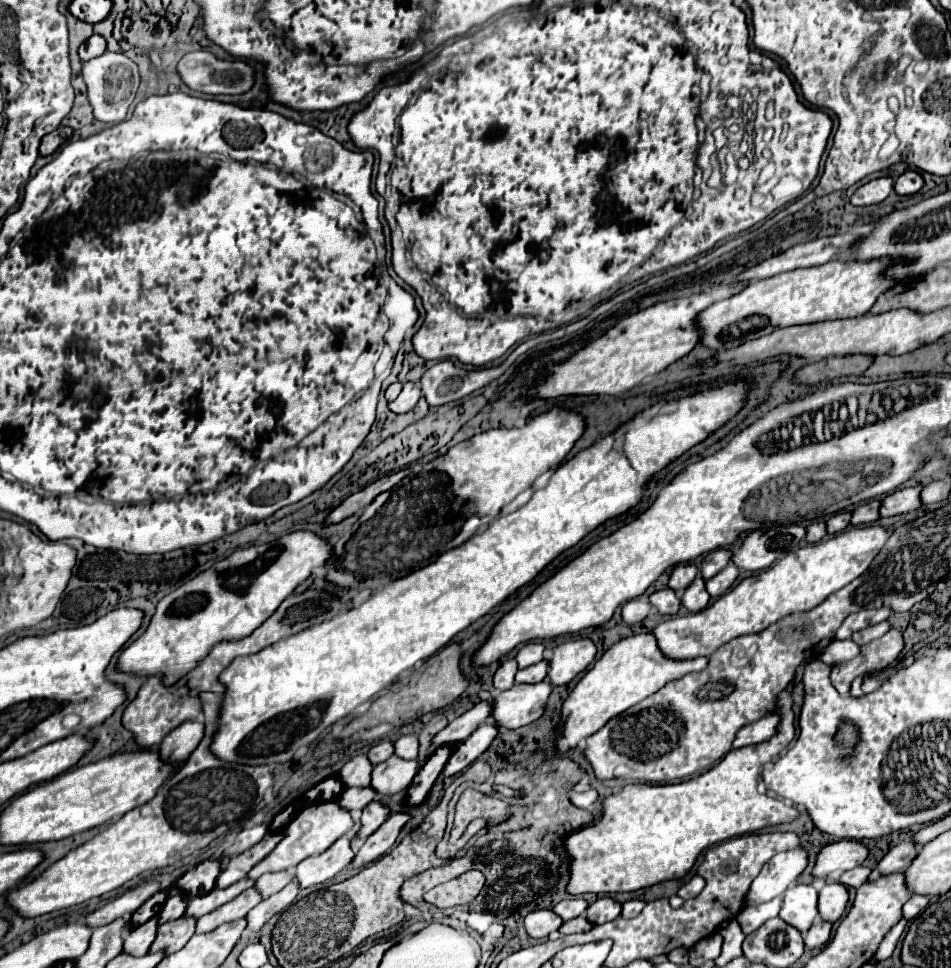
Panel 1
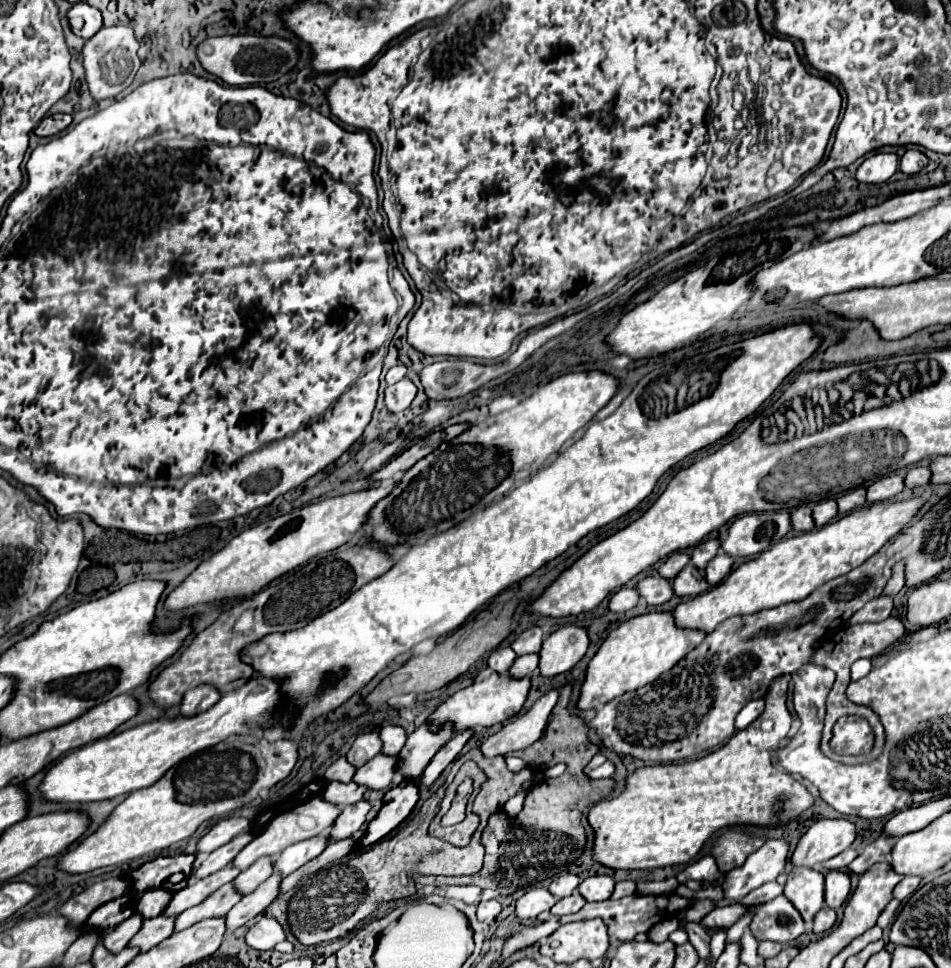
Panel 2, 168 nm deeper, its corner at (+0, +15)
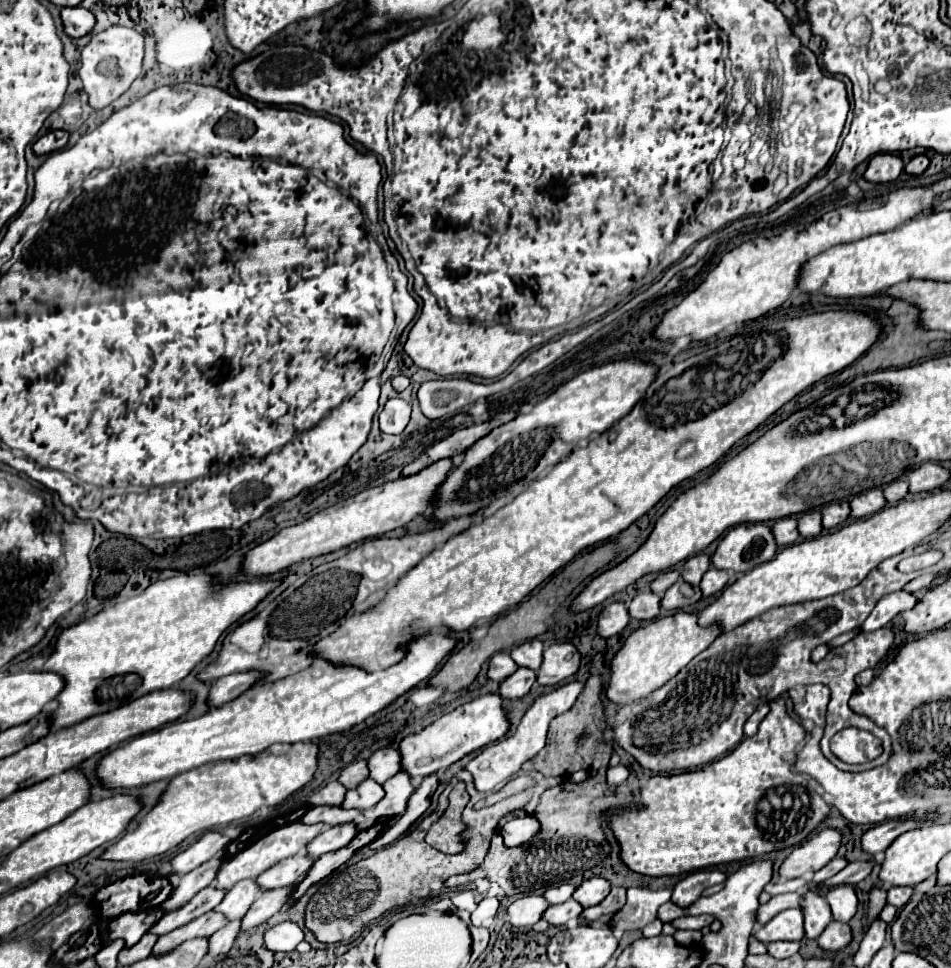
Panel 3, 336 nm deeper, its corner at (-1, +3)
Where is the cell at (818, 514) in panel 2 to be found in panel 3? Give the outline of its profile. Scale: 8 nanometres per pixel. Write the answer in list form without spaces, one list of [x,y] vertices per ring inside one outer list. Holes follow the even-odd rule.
[[[812,511],[812,513],[802,513],[798,517],[798,531],[804,539],[812,539],[818,537],[822,533],[822,515],[820,511]]]

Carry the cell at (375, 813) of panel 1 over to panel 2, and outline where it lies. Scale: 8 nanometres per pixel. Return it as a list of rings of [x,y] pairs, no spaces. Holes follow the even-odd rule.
[[[363,799],[355,805],[345,807],[329,831],[329,841],[339,841],[339,839],[347,839],[347,837],[357,835],[357,831],[361,831],[367,823],[369,809],[371,809],[371,805]]]

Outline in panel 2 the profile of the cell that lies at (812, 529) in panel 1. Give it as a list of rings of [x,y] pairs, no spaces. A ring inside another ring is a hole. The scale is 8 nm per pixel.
[[[801,505],[791,513],[791,527],[795,531],[813,531],[813,519],[811,519],[811,509],[807,505]]]

